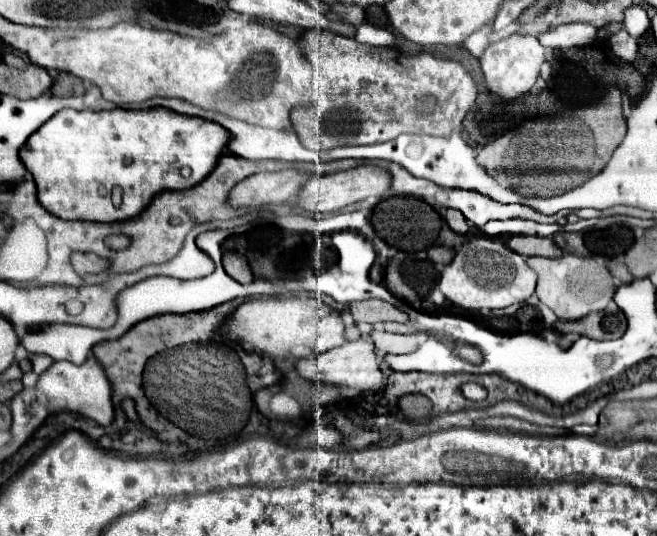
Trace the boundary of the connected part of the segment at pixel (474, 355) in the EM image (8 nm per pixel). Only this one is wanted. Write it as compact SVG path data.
M457 343L457 351L455 351L459 357L463 357L465 361L473 363L473 365L479 365L483 361L483 355L477 347L473 345L467 345L467 343Z

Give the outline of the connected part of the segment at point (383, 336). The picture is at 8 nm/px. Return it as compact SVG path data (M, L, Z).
M375 329L375 331L371 333L371 339L373 339L375 347L377 347L381 353L395 353L395 355L415 351L427 337L429 337L427 333L397 335L397 333L381 331L381 329Z

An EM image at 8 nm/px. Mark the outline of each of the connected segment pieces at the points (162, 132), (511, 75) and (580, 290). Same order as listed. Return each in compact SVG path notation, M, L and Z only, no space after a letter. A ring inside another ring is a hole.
M151 107L151 109L111 109L111 111L59 111L51 121L43 123L39 131L35 131L27 145L21 149L21 161L31 171L37 183L37 199L43 207L55 217L69 221L125 221L137 217L157 193L171 189L189 189L201 183L211 175L219 157L227 149L227 129L215 125L215 121L203 121L201 117L179 115L171 109ZM189 167L189 177L181 175L181 169ZM119 185L123 189L123 203L115 207L111 203L111 189ZM99 187L105 187L109 193L105 197L99 195Z
M515 33L501 41L491 43L485 49L481 57L481 69L483 69L489 91L505 99L515 99L515 97L521 97L523 93L529 93L535 87L535 79L539 75L543 61L545 61L545 47L533 35Z
M565 253L559 259L547 257L531 257L527 265L537 273L537 297L545 303L559 319L579 319L591 311L603 311L613 299L615 283L611 273L607 271L601 257L579 257L573 253Z

